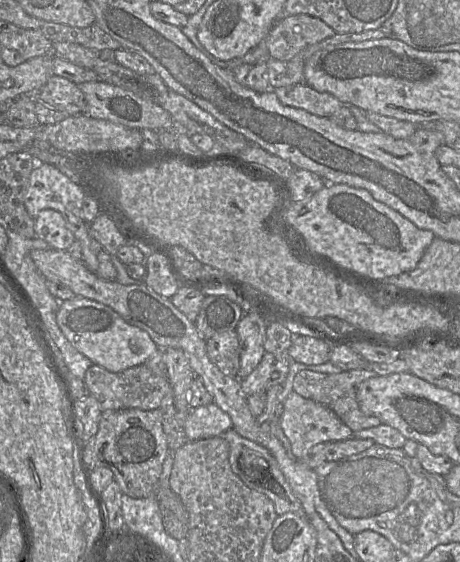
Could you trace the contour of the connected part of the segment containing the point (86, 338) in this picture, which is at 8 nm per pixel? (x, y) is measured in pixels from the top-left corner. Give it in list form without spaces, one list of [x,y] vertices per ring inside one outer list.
[[[76,296],[60,302],[57,323],[74,348],[109,372],[118,373],[143,365],[159,350],[146,331],[127,323],[109,306],[88,298]]]

